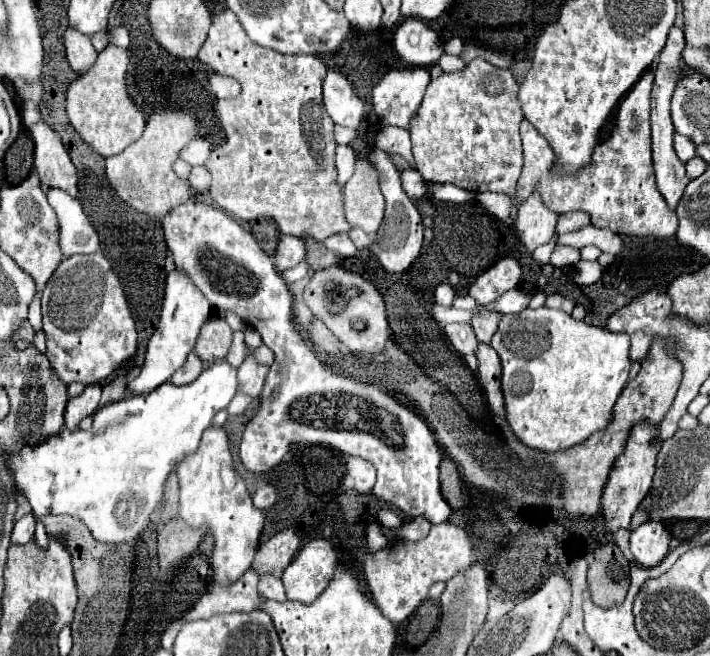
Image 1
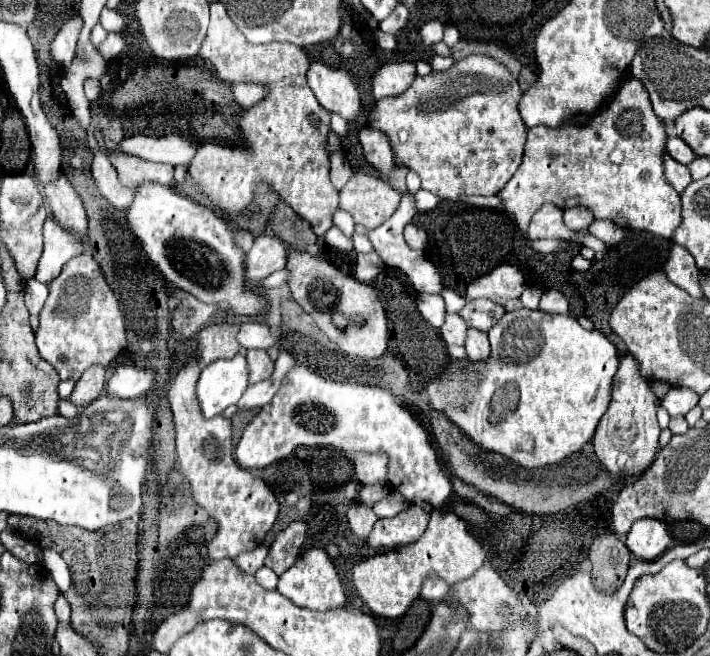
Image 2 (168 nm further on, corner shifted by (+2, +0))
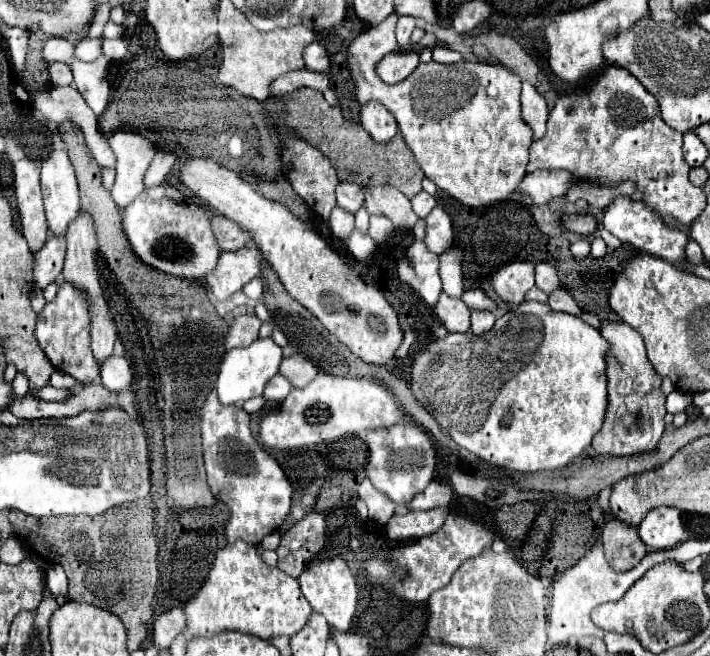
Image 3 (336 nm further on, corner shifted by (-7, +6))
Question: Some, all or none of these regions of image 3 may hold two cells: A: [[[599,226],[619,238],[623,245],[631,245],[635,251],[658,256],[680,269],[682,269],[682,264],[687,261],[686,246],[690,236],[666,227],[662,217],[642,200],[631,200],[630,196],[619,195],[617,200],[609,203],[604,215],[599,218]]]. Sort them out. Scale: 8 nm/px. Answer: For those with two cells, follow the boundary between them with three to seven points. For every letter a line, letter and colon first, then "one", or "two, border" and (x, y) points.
A: one

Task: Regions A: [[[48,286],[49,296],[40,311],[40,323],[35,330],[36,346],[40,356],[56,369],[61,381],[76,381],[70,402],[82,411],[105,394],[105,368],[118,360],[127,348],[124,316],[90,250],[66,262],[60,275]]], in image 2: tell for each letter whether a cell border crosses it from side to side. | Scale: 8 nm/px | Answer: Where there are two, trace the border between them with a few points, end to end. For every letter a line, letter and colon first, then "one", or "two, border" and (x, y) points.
A: two, border (104, 368), (100, 364), (94, 364), (76, 381)

